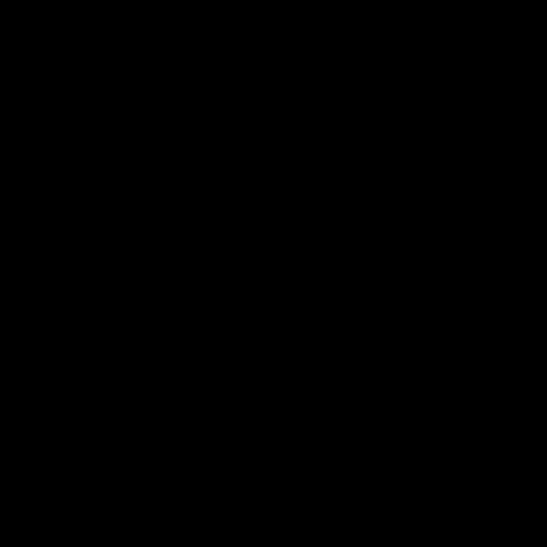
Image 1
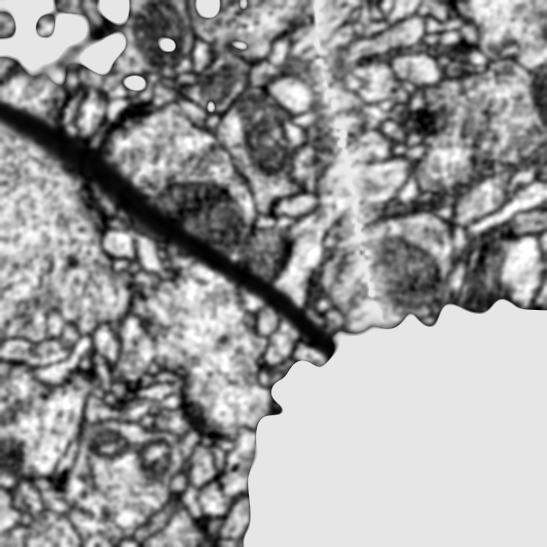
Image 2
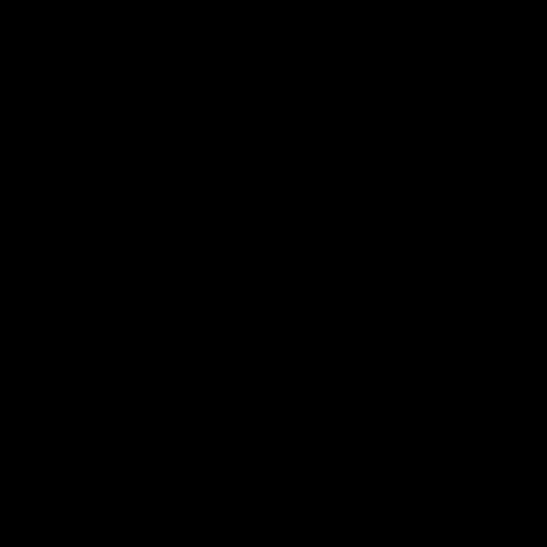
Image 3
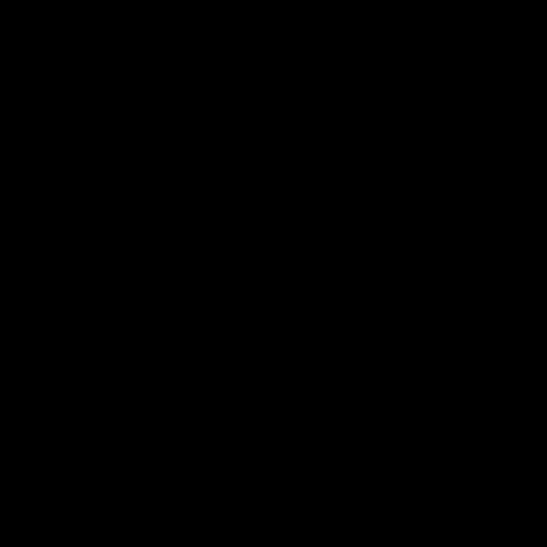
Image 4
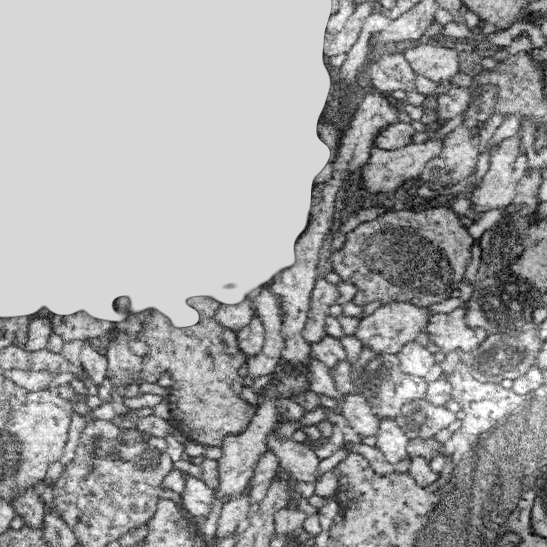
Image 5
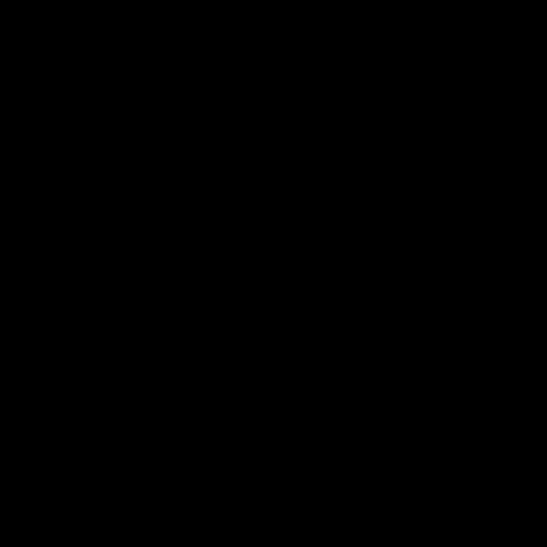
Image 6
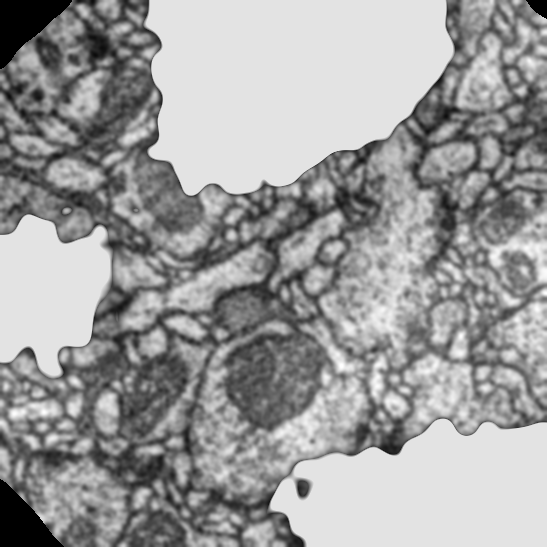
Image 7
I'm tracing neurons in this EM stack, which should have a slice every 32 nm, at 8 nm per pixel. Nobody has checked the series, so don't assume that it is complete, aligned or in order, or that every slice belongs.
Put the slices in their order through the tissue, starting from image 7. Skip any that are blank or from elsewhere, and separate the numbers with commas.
7, 2, 5

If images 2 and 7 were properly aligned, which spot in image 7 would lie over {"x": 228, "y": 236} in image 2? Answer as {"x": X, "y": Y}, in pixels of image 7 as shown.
{"x": 254, "y": 347}

